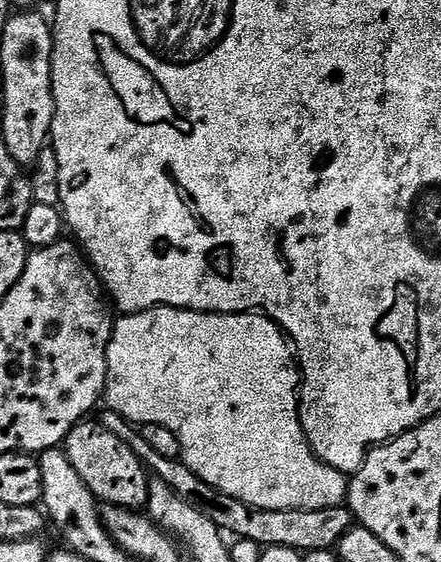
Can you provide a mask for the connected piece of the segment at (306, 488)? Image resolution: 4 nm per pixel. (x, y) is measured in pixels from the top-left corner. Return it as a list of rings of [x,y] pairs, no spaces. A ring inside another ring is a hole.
[[[165,307],[128,313],[114,322],[106,362],[105,408],[138,427],[168,427],[180,439],[181,460],[216,491],[268,511],[316,511],[347,500],[347,474],[319,461],[304,435],[298,418],[300,370],[296,353],[282,328],[266,314],[197,313]]]

